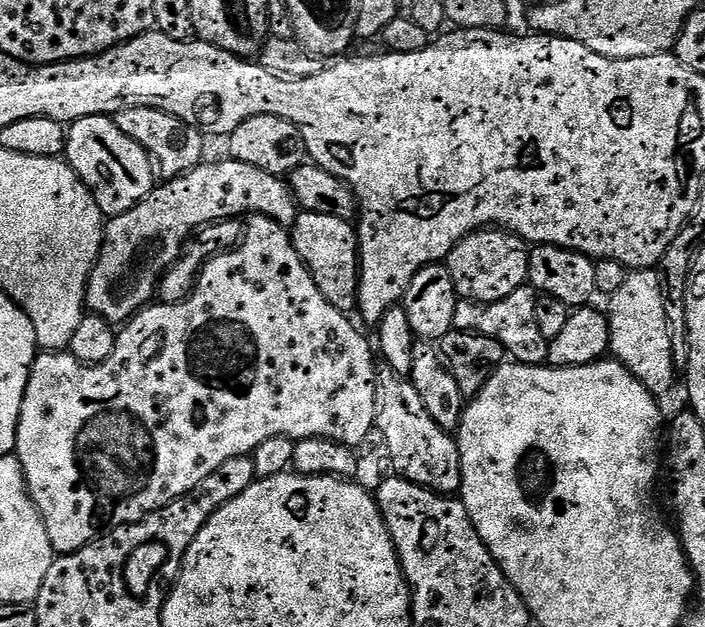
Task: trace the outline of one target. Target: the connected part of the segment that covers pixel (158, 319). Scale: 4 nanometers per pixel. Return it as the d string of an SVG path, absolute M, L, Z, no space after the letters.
M253 215L247 221L244 239L240 247L233 248L231 252L221 252L220 255L211 257L207 263L208 265L205 266L201 274L199 271L192 295L188 299L180 304L153 303L151 306L143 308L141 312L137 312L131 320L127 321L119 329L114 354L101 362L101 364L85 364L83 360L74 358L71 351L68 350L61 350L59 352L41 351L37 355L36 362L32 367L32 374L28 379L26 394L24 395L24 405L22 406L22 414L18 422L18 434L16 435L16 450L14 454L20 459L20 465L24 468L24 481L28 483L28 493L32 495L32 501L36 503L36 509L40 512L40 517L44 520L46 534L50 534L53 553L67 554L69 552L77 552L79 548L86 546L92 540L96 540L98 537L104 535L104 533L111 532L113 528L122 528L126 524L137 524L145 516L149 516L151 512L157 512L159 508L165 508L170 502L182 498L188 492L193 492L202 481L210 478L210 474L214 474L214 470L218 470L226 462L230 462L239 456L252 456L256 448L262 446L262 442L266 442L270 438L288 436L295 441L322 438L323 440L333 440L339 444L345 444L351 448L359 449L361 447L360 444L366 443L368 435L374 432L376 428L376 373L378 371L378 360L374 355L373 345L372 348L368 345L367 338L348 321L351 319L345 313L338 311L334 306L330 306L330 302L326 302L326 298L322 298L322 290L318 290L314 278L308 273L308 267L304 265L304 259L300 257L298 250L294 250L289 229L284 228L278 222L274 222L269 216Z

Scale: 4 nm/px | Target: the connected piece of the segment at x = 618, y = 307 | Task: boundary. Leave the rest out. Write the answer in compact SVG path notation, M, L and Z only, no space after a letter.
M650 268L629 271L626 282L622 282L622 287L607 304L611 355L624 364L653 396L663 398L675 386L678 369L672 357L672 331L666 318L661 273Z

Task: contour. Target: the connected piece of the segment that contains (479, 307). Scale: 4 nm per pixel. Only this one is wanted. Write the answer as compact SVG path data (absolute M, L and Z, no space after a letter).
M531 286L514 290L510 298L502 298L498 302L489 304L480 304L476 300L457 299L452 326L458 332L477 332L480 336L494 338L517 364L540 366L548 359L549 341L542 338L542 330L538 326L539 301L540 296Z

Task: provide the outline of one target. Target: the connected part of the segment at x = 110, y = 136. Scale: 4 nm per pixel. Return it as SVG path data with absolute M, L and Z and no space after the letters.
M87 116L71 121L66 159L85 186L92 189L92 197L108 218L126 214L126 210L145 200L158 184L152 157L134 138L122 134L111 116Z

